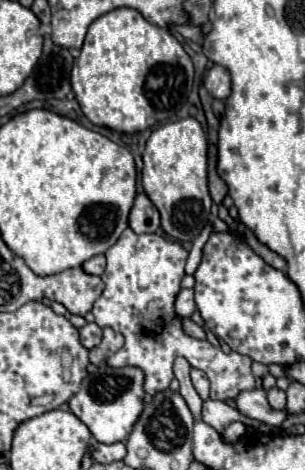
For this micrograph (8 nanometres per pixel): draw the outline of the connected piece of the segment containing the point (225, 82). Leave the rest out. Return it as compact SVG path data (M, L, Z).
M213 66L205 78L205 88L213 98L227 100L231 94L231 76L223 66Z

